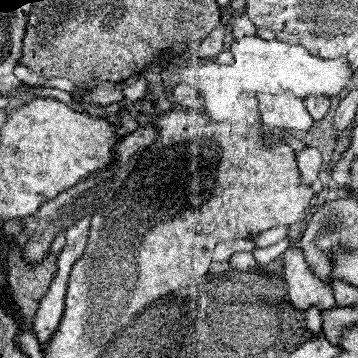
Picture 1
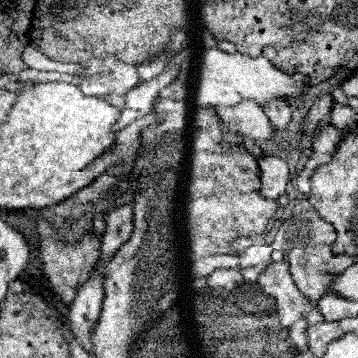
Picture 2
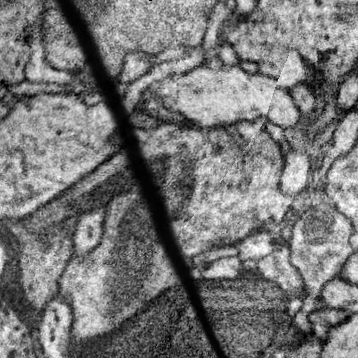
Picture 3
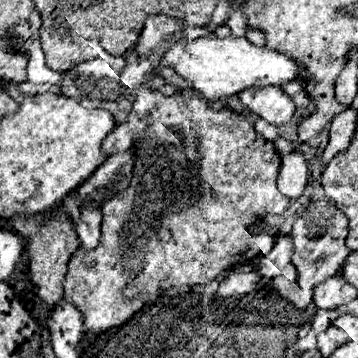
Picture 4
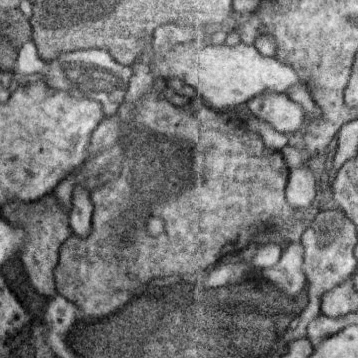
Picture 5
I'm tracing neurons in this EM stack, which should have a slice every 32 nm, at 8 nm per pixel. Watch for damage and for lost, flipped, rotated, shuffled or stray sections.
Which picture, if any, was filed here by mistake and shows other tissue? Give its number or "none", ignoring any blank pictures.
none

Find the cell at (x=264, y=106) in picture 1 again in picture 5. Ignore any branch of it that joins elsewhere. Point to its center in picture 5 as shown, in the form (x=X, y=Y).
(x=277, y=108)

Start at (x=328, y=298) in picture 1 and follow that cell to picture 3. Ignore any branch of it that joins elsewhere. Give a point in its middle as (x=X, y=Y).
(x=276, y=268)

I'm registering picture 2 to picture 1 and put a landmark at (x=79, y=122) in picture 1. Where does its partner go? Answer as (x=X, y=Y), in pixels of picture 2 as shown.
(x=90, y=106)

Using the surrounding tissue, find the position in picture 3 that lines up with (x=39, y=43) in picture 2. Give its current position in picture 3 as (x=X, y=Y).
(x=45, y=53)

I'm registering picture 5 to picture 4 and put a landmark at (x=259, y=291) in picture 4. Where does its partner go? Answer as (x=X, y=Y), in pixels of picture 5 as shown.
(x=250, y=281)

